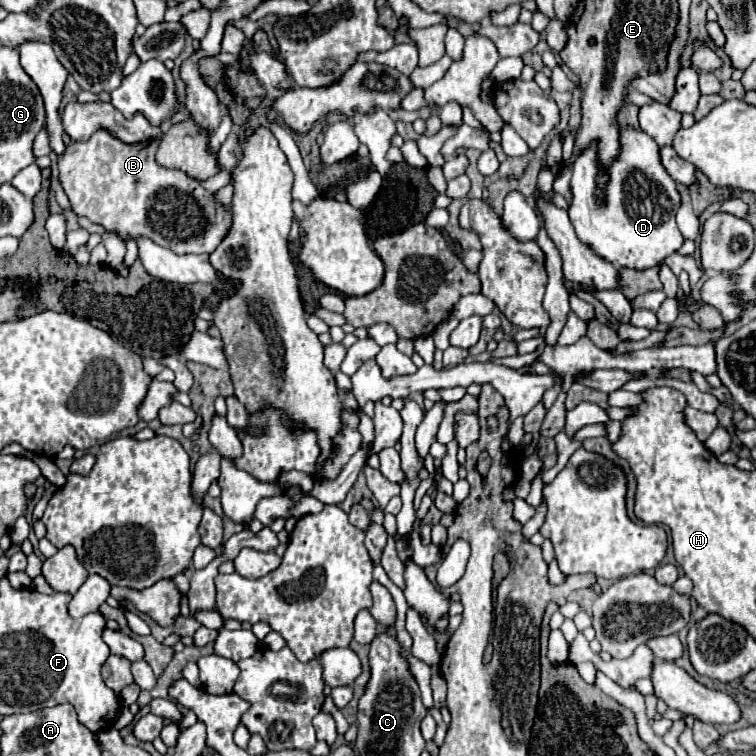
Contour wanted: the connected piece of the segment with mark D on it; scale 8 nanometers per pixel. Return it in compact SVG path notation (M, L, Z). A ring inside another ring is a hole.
M620 126L618 142L620 154L608 166L602 166L598 160L596 140L576 156L572 164L572 202L568 206L568 214L578 238L596 256L616 264L618 268L654 268L684 242L674 220L680 206L680 194L674 180L668 176L664 166L660 166L658 144L652 136L632 126ZM600 174L608 176L602 188L596 182ZM598 190L602 190L602 198L596 196Z

